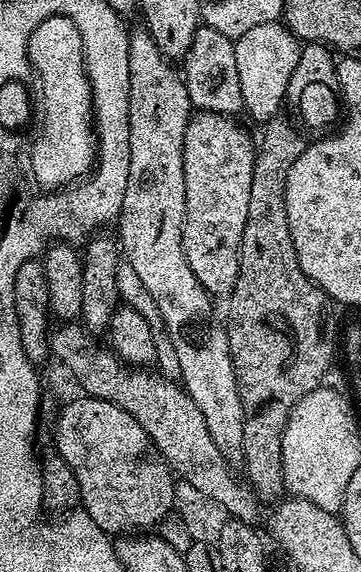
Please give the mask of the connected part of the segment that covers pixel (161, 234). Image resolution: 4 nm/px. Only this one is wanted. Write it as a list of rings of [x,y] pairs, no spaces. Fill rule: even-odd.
[[[146,30],[132,31],[129,42],[129,178],[125,182],[125,198],[117,221],[117,239],[125,264],[131,267],[133,275],[139,279],[141,287],[147,291],[149,299],[155,303],[163,324],[167,327],[167,336],[171,339],[171,348],[175,351],[175,360],[179,363],[179,376],[183,391],[197,402],[209,427],[214,446],[225,458],[231,472],[244,473],[246,466],[243,448],[243,406],[233,370],[233,358],[229,350],[227,329],[211,317],[212,297],[208,296],[201,282],[189,270],[189,262],[183,249],[183,223],[185,222],[185,166],[183,165],[183,143],[187,121],[193,115],[191,99],[182,75],[176,65],[161,54],[157,42],[153,42]]]

